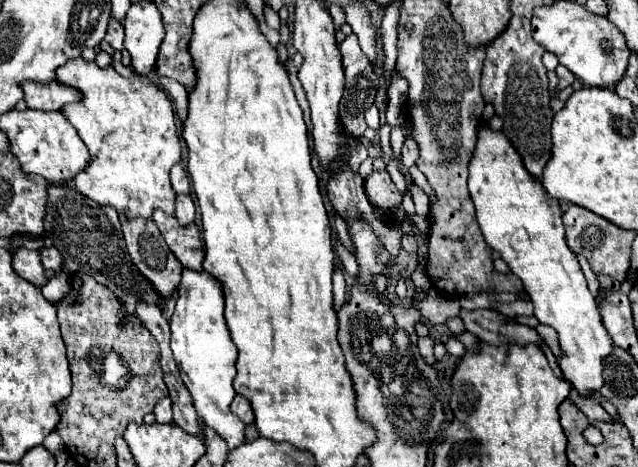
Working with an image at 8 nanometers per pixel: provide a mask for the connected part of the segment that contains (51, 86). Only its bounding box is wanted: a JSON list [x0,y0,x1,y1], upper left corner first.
[22,81,80,111]

